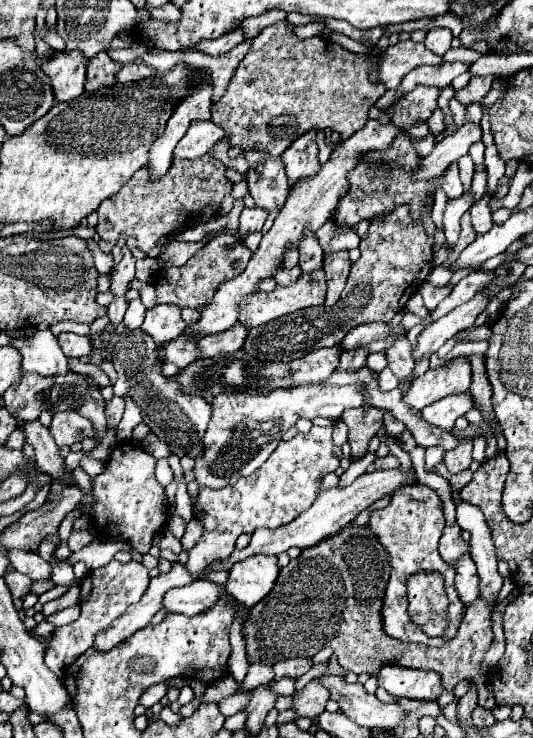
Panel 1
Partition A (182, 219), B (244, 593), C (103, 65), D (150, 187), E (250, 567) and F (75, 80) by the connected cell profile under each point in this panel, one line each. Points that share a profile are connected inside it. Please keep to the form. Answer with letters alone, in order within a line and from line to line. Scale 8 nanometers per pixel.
A D
B E
C
F

